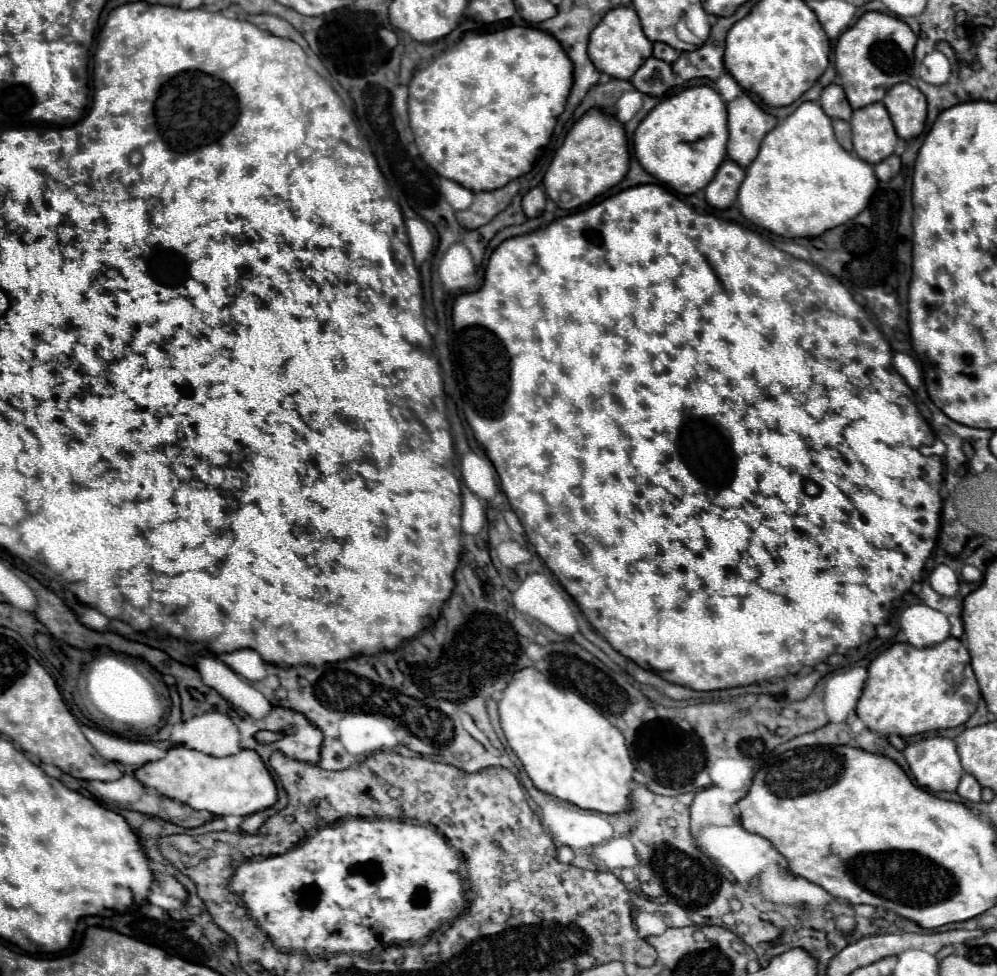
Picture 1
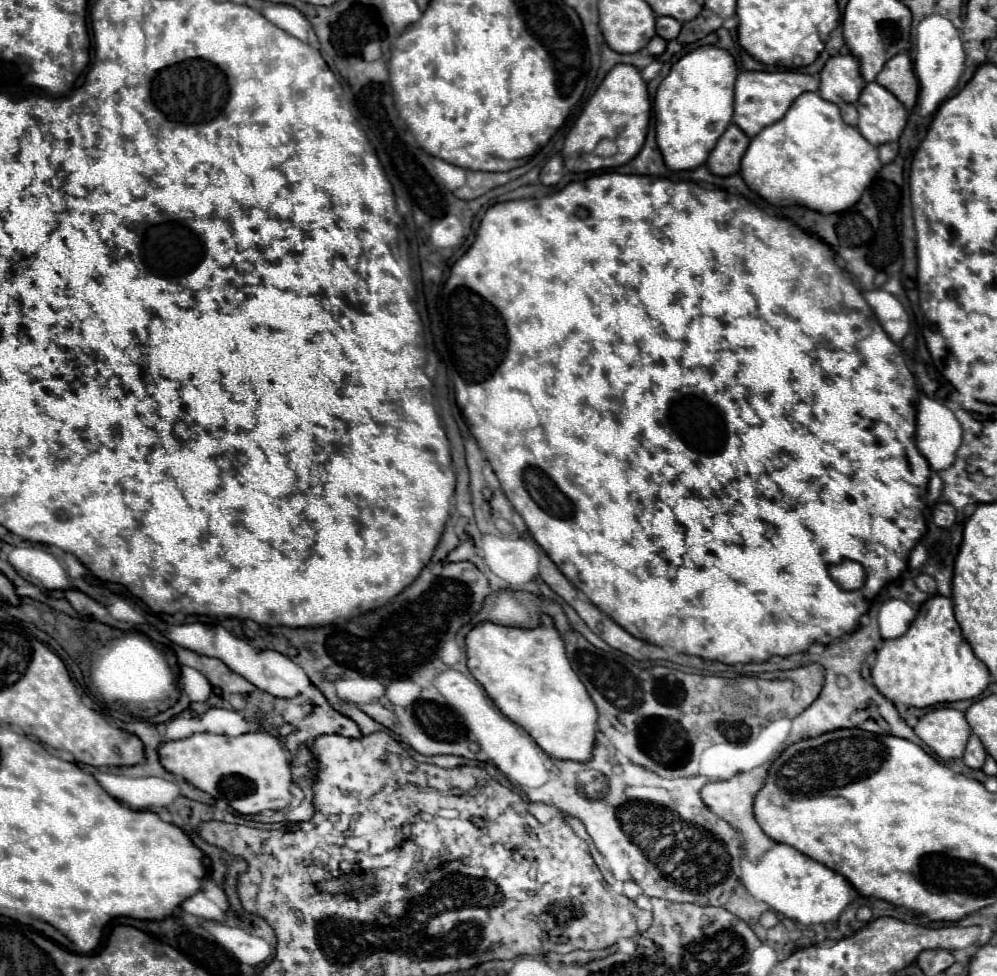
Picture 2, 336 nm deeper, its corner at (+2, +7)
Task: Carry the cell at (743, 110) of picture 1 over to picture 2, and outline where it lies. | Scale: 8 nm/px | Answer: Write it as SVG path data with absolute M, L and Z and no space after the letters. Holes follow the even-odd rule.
M742 71L734 85L734 123L748 135L758 135L764 127L782 119L788 107L804 91L818 91L820 81L802 71Z

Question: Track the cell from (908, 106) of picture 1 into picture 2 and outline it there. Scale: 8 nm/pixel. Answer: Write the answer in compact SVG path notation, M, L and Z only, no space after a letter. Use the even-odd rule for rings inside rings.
M898 53L898 57L892 57L886 63L886 69L882 69L882 73L876 77L876 83L894 93L908 109L916 105L918 79L908 53Z

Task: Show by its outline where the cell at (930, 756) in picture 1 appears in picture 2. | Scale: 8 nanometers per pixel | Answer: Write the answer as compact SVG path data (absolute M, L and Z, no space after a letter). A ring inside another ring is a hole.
M938 707L926 713L914 731L944 761L960 759L972 733L964 713L950 707Z

